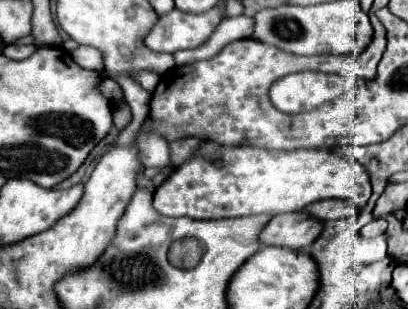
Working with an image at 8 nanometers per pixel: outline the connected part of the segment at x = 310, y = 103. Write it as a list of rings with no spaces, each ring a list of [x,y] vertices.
[[[302,71],[274,81],[270,99],[282,113],[302,113],[320,107],[342,95],[342,77],[328,73]]]

